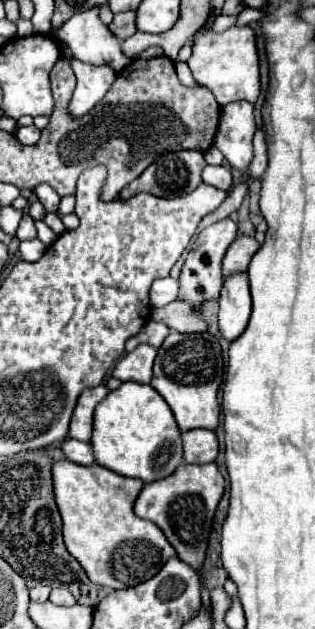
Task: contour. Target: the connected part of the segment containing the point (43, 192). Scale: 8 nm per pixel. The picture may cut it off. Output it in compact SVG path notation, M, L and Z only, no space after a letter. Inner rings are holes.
M40 184L36 186L34 194L38 196L38 200L42 202L42 206L48 210L48 212L58 212L58 204L60 204L60 196L56 194L56 190L48 184Z

